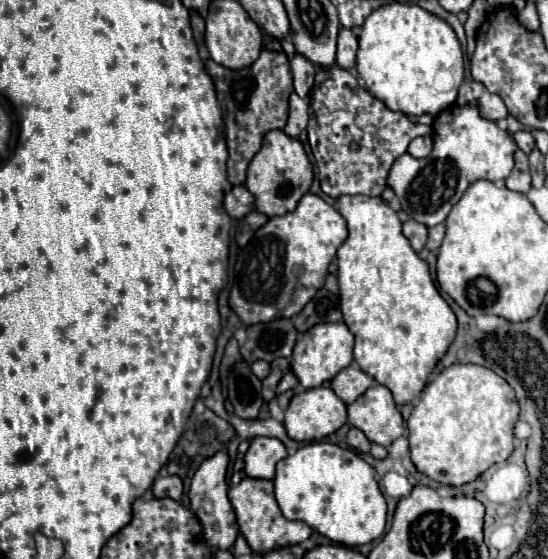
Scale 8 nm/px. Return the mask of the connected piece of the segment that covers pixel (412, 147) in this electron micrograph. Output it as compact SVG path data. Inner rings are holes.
M423 136L423 138L415 138L415 140L409 144L407 152L409 152L411 156L415 156L415 158L425 158L425 156L429 156L431 148L433 148L431 136Z

